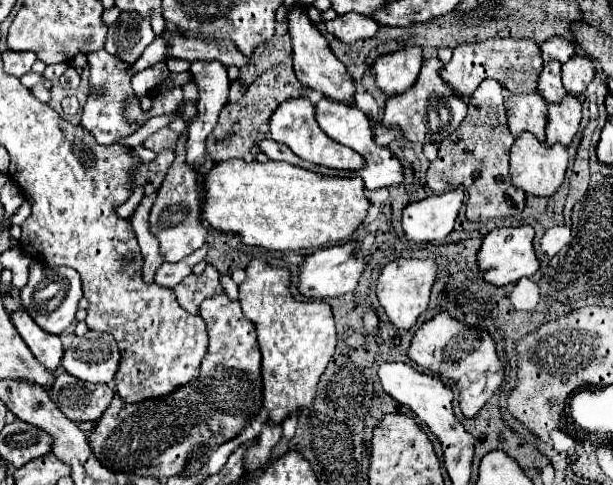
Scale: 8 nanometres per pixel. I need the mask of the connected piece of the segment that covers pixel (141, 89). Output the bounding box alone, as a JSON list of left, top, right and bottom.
[133,62,169,96]

